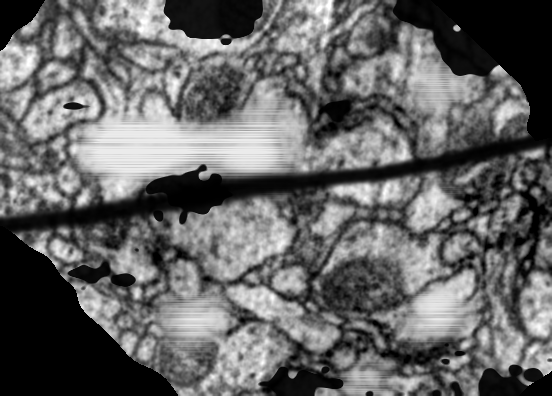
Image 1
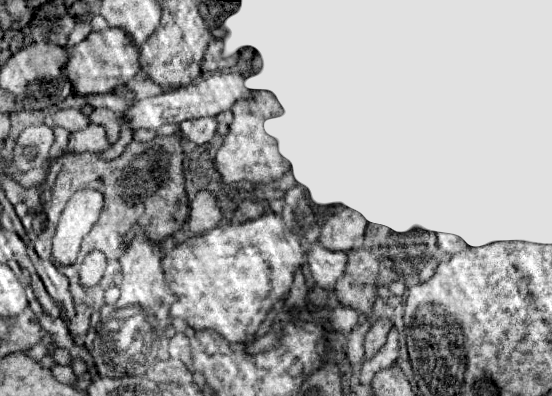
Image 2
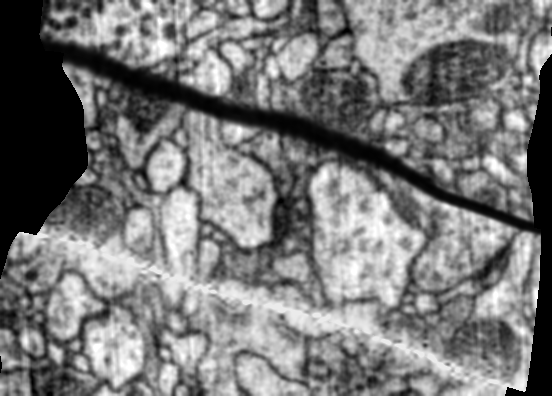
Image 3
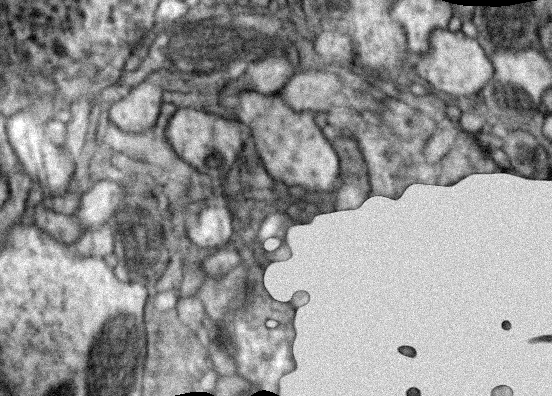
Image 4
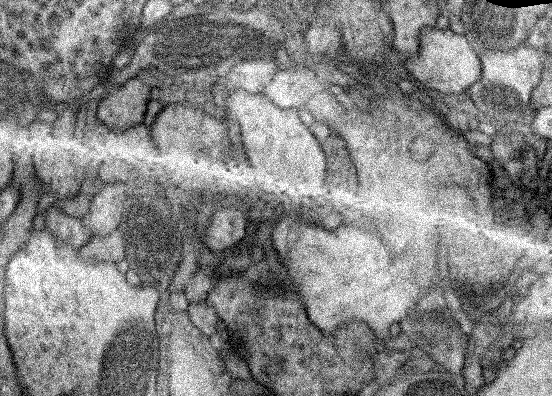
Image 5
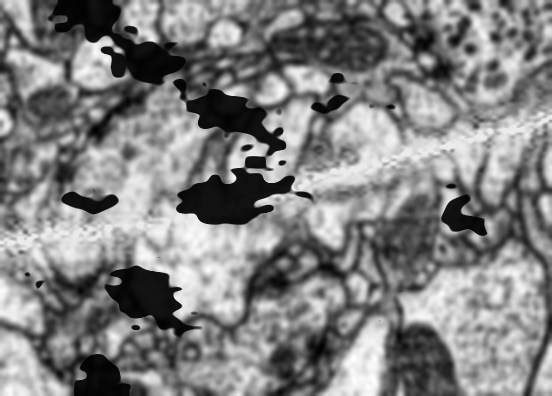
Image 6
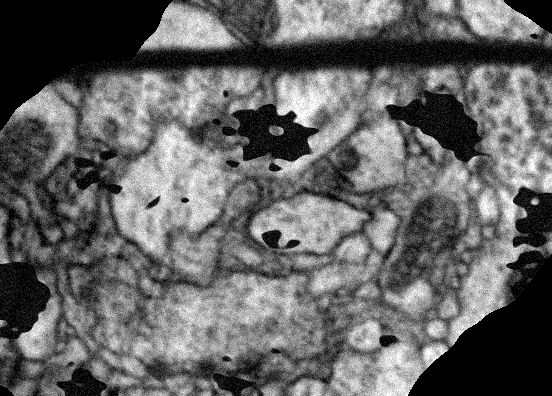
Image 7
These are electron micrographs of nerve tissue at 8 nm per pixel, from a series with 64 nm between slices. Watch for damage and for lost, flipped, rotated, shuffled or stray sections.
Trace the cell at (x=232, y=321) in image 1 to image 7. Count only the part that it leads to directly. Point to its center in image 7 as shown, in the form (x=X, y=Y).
(x=365, y=336)

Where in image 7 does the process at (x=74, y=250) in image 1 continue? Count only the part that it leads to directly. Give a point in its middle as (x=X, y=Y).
(x=486, y=204)

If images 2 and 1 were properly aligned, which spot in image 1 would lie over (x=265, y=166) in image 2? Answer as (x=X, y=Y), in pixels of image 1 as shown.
(x=256, y=203)

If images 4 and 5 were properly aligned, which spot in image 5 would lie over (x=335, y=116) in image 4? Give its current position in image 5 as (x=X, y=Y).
(x=323, y=113)

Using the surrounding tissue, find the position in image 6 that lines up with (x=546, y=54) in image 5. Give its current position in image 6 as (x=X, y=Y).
(x=3, y=55)

